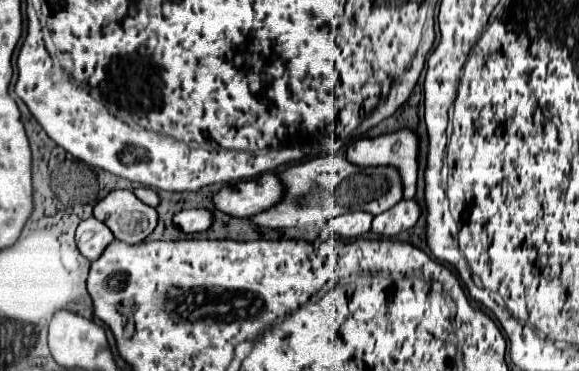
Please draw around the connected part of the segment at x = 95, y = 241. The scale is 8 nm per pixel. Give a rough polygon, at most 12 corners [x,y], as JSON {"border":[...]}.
{"border":[[93,217],[81,221],[77,249],[95,261],[111,241],[109,227]]}

